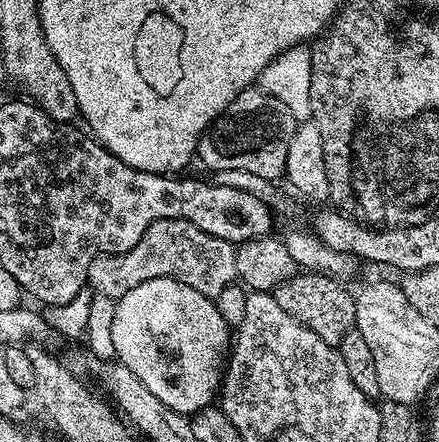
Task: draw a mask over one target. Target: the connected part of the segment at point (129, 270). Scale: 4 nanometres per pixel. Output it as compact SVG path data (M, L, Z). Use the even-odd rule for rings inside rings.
M163 218L150 228L125 254L102 254L90 264L88 269L88 286L95 293L120 299L130 292L130 288L138 288L138 284L146 284L146 280L173 278L194 292L202 292L202 296L215 299L222 288L233 285L237 281L234 268L236 246L222 240L218 236L210 236L202 232L194 224L181 218Z

